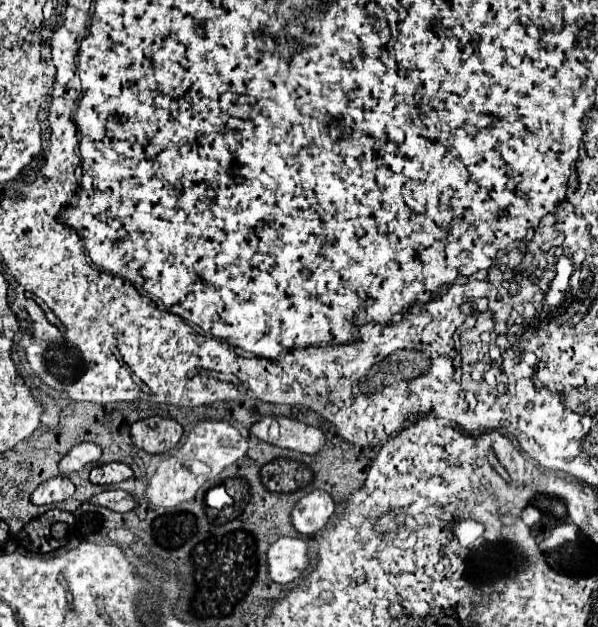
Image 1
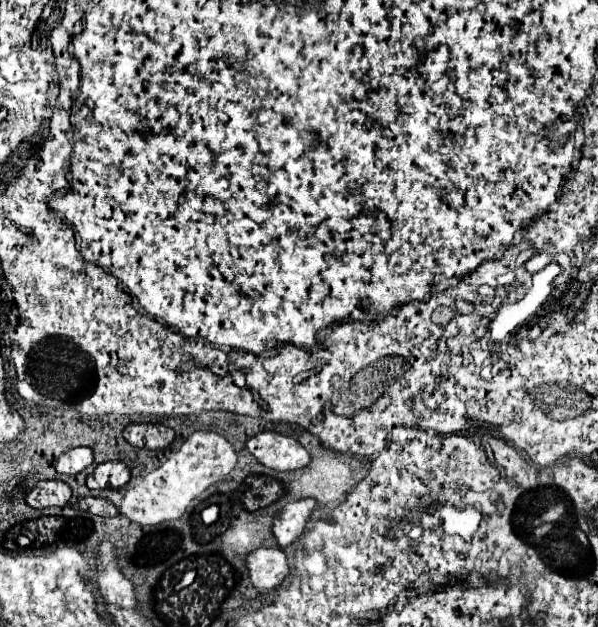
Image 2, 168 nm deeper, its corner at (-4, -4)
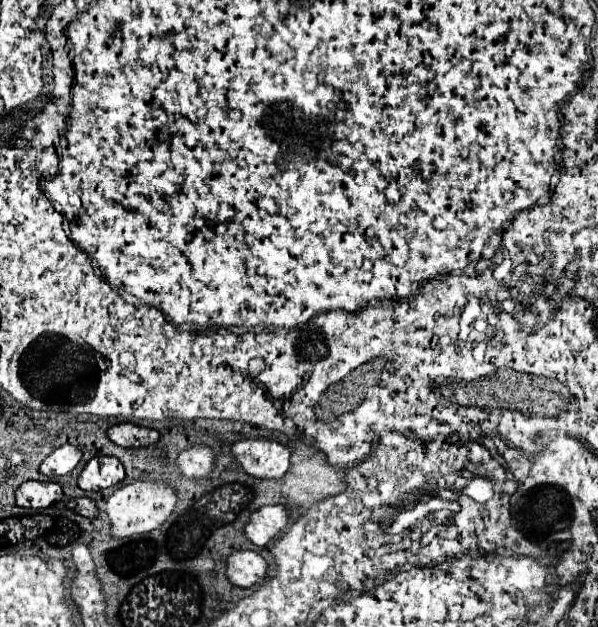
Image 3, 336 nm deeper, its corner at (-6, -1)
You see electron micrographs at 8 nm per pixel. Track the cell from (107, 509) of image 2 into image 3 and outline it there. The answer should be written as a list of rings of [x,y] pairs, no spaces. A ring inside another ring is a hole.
[[[79,498],[79,500],[77,500],[77,508],[75,508],[75,512],[81,514],[81,516],[87,516],[87,518],[95,518],[95,516],[99,516],[99,508],[97,508],[95,500],[91,500],[91,498]]]

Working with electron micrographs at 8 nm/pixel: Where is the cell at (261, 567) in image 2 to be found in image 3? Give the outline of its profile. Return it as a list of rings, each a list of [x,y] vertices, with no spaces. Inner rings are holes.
[[[253,550],[233,552],[227,560],[227,578],[241,588],[251,588],[263,582],[267,570],[269,570],[267,560]]]

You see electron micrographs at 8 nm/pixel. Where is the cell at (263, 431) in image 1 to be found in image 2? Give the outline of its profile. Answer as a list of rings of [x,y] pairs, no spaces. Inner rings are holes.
[[[263,431],[251,437],[245,447],[261,465],[275,471],[303,469],[311,461],[311,455],[299,447],[299,441],[271,431]]]

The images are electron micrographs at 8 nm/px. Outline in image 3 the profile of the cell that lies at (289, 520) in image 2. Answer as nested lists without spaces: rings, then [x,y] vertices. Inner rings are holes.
[[[285,504],[259,508],[245,526],[247,538],[255,546],[267,546],[289,524],[289,510]]]

